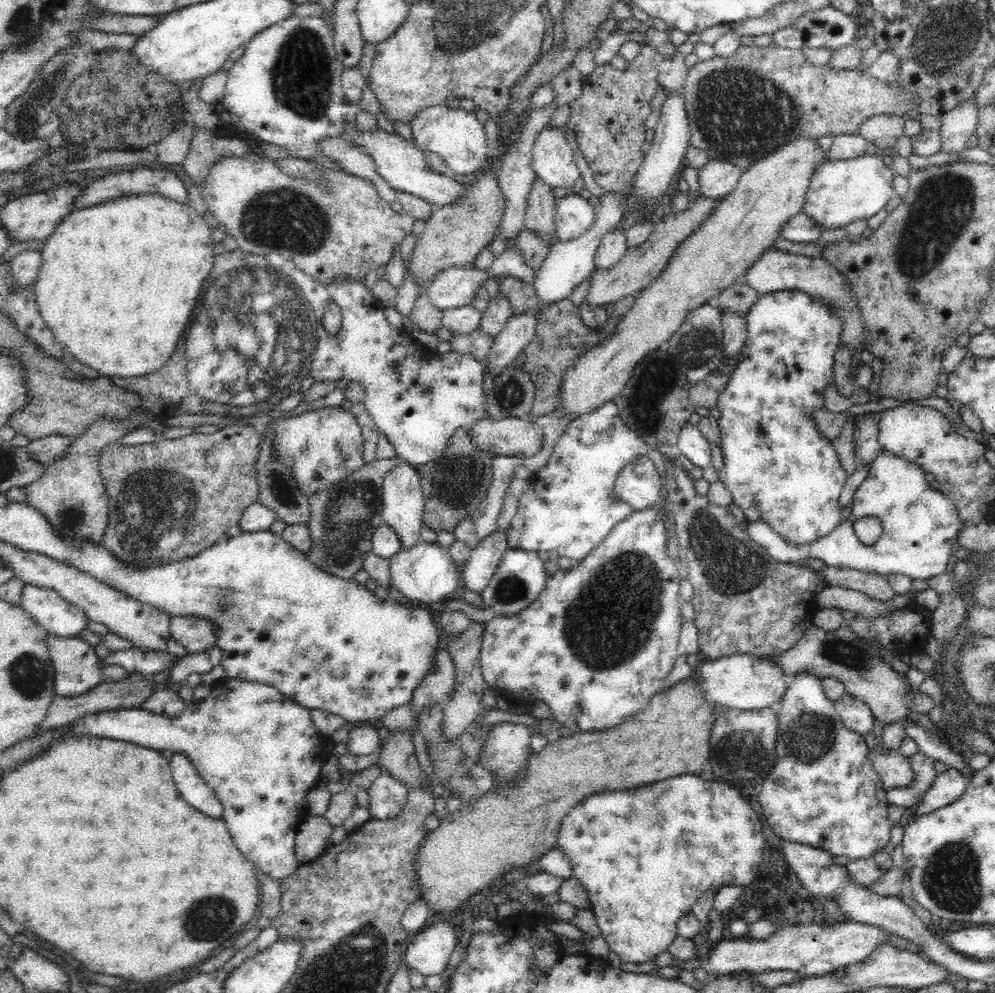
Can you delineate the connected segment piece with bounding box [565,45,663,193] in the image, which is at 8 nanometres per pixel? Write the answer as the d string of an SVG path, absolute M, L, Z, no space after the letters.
M645 45L623 69L616 69L609 62L594 67L589 75L581 78L580 96L567 104L570 114L565 126L575 134L594 173L594 181L604 193L628 193L632 178L640 169L645 122L652 111L651 100L658 92L657 76L662 61L657 50Z

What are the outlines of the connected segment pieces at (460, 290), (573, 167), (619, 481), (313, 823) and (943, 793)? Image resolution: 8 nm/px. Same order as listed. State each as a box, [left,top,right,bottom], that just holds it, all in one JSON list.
[[426,268,489,309],[532,128,582,188],[615,457,661,511],[296,815,334,864],[916,767,970,816]]

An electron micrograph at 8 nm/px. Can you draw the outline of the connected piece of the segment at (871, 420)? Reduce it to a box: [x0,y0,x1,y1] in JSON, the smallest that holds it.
[855,413,883,464]

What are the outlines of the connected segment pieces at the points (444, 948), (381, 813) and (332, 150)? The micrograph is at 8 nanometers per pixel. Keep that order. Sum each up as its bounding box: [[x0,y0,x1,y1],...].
[[402,918,456,977],[366,772,409,820],[320,137,397,205]]

